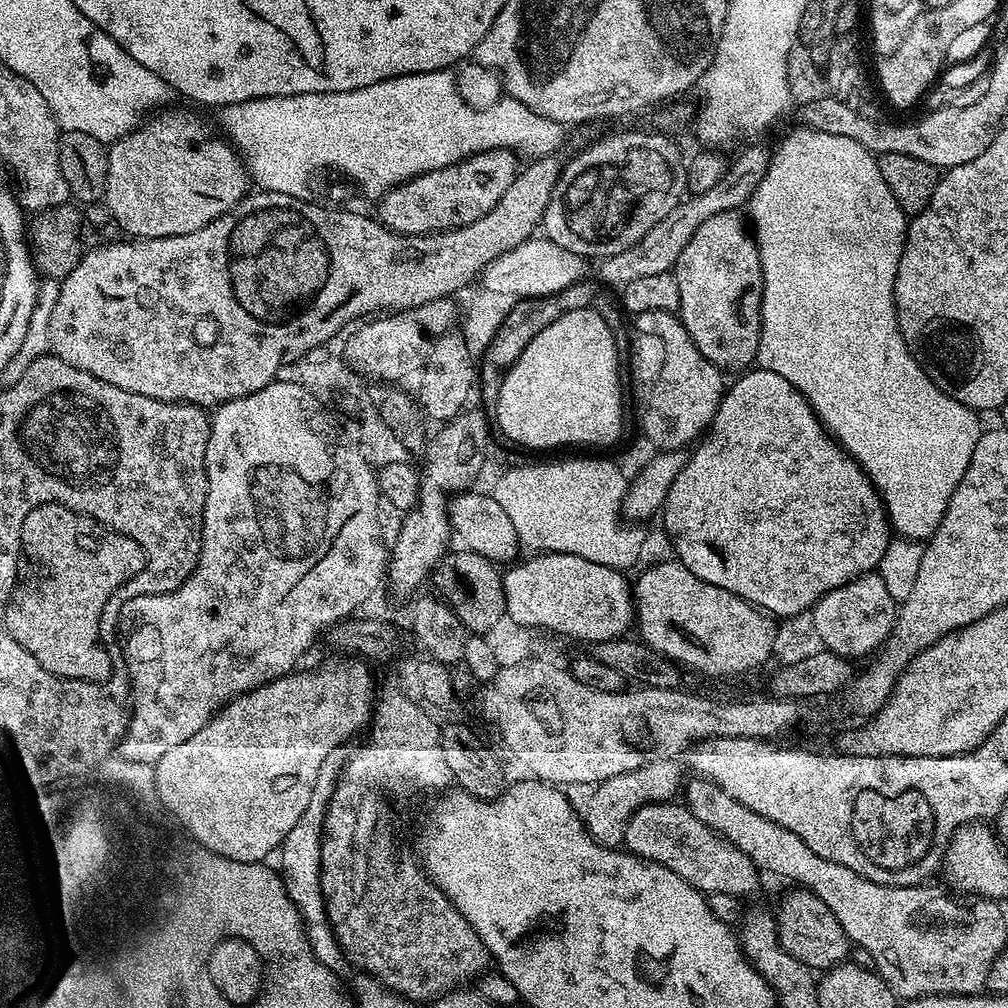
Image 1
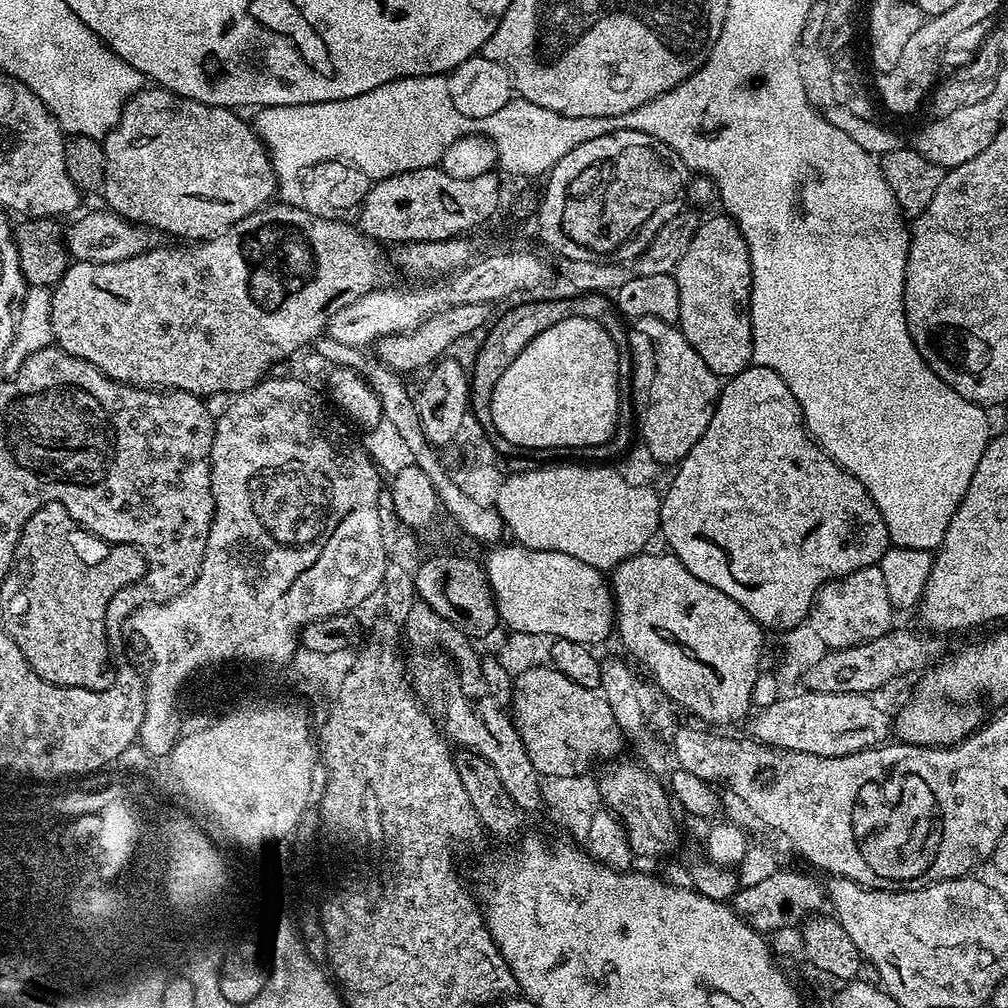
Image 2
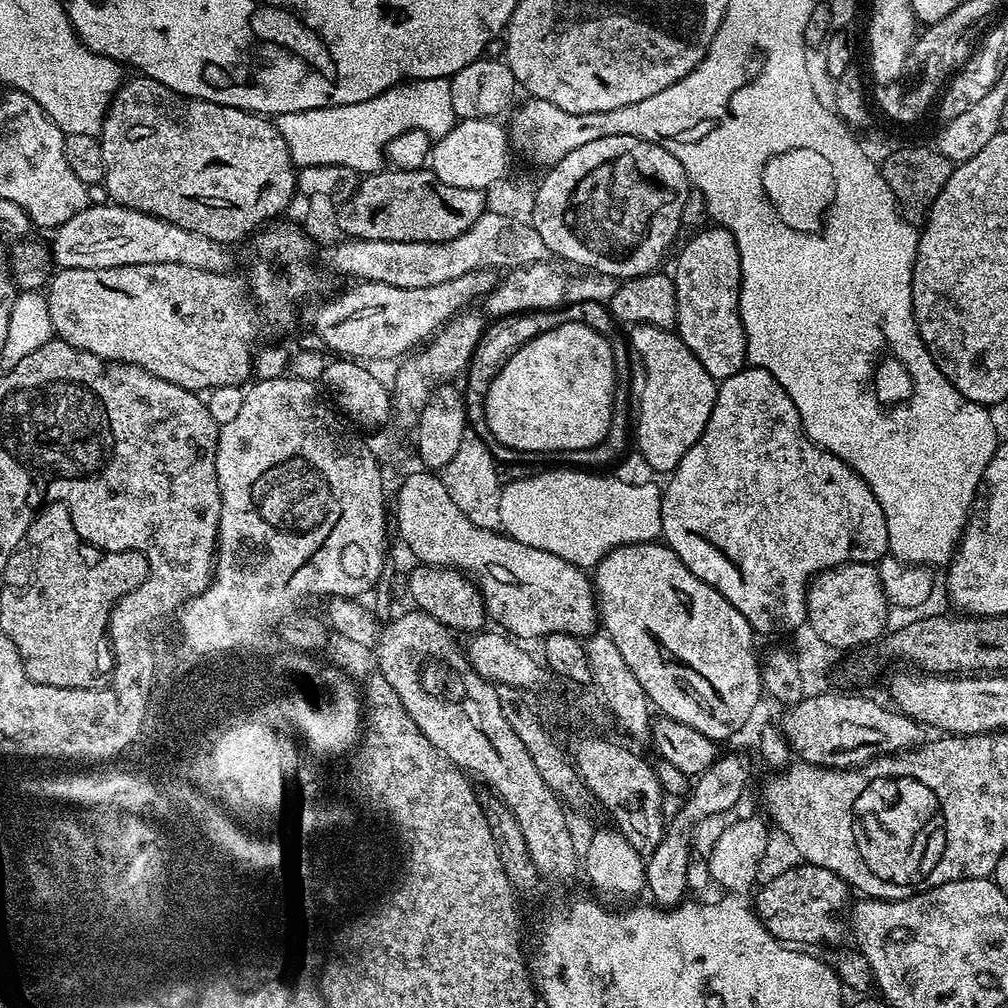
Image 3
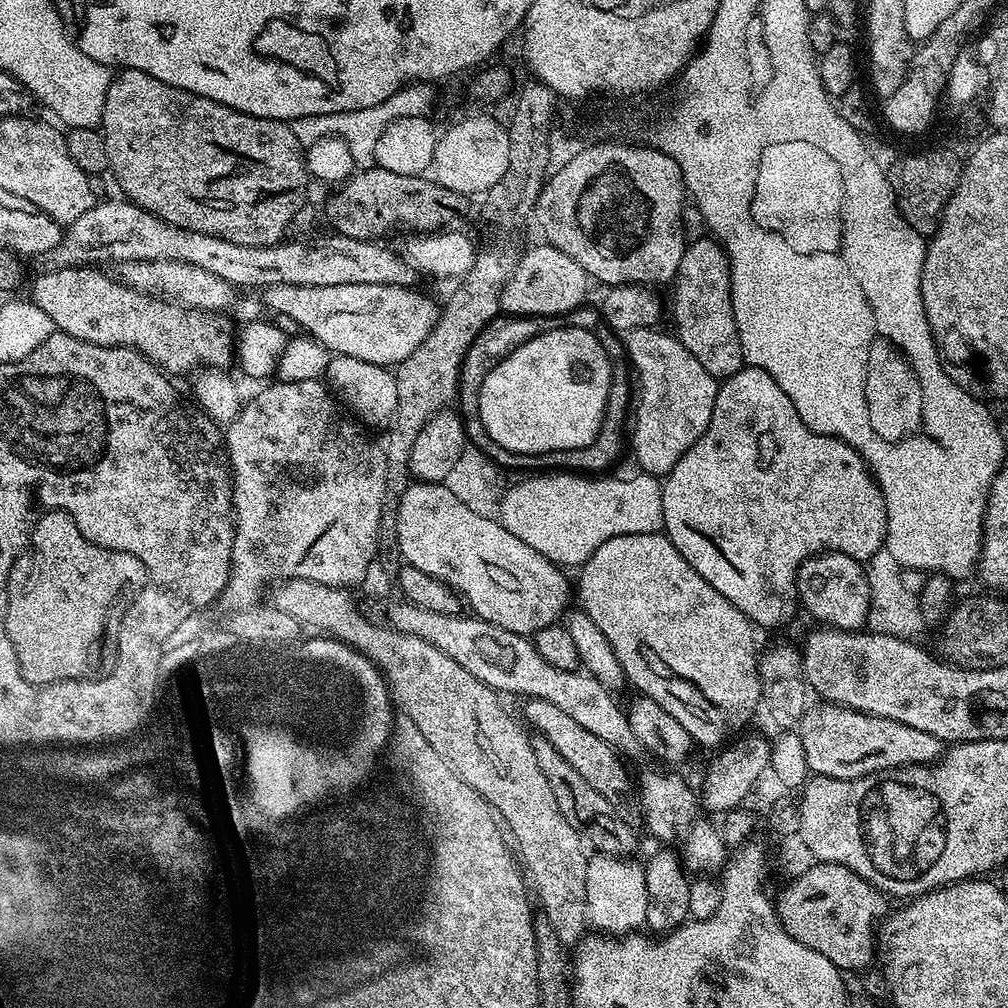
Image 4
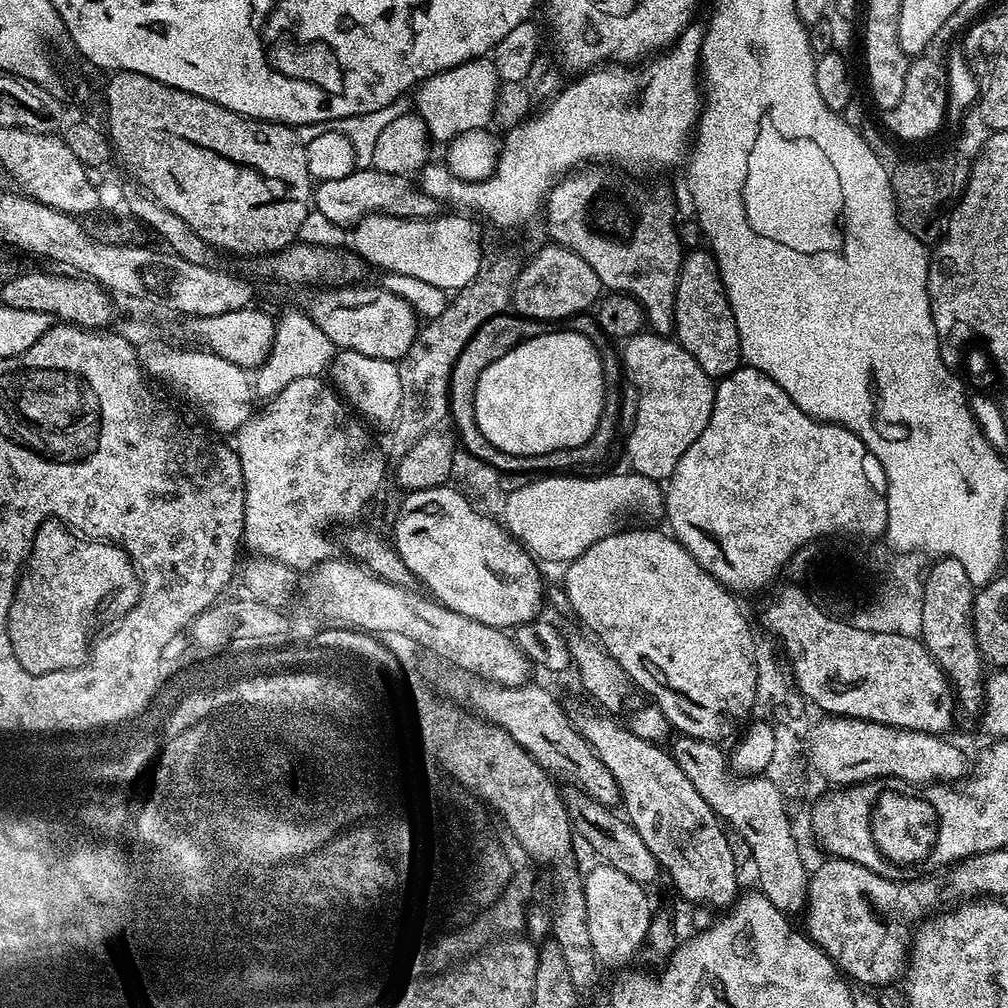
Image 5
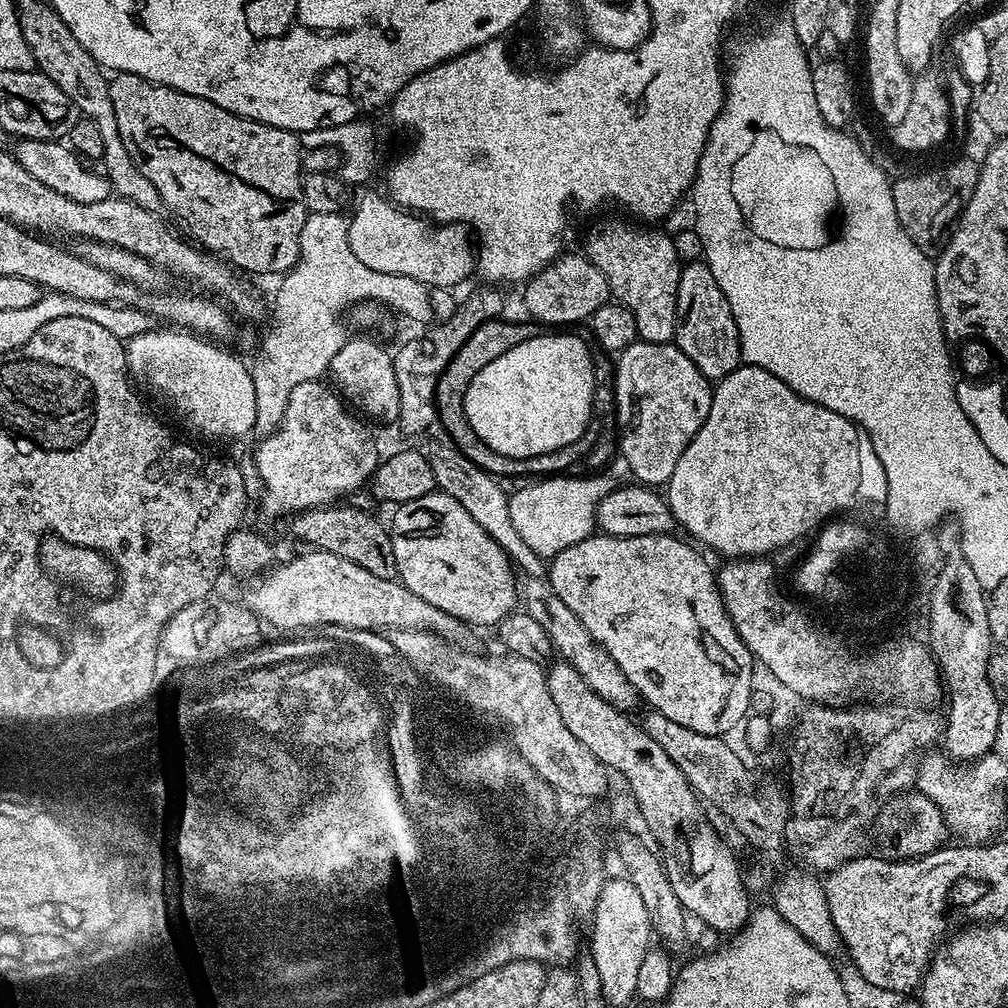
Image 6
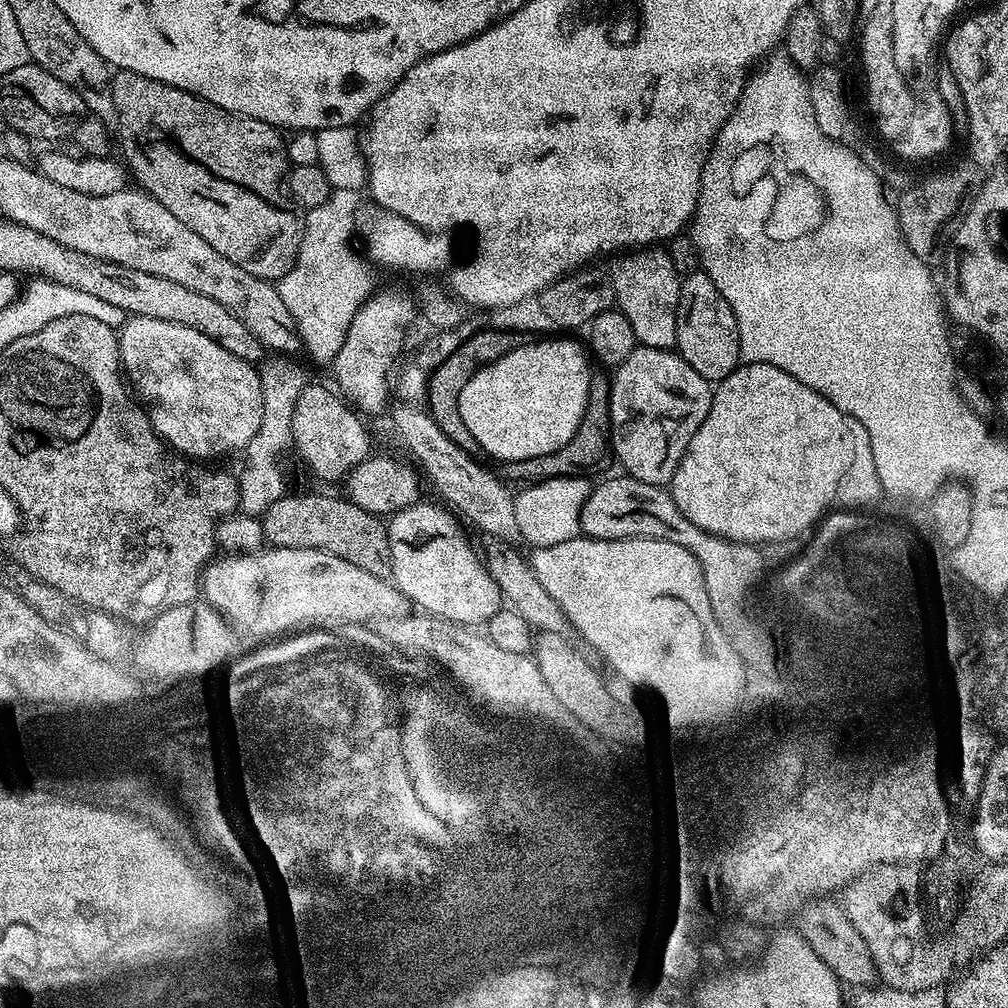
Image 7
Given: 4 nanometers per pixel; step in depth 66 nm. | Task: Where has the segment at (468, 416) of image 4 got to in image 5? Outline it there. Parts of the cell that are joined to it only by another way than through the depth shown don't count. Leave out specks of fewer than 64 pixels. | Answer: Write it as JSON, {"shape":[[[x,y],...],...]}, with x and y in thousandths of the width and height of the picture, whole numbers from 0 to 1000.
{"shape":[[[460,343],[453,358],[450,359],[449,369],[445,373],[445,407],[446,420],[452,424],[450,428],[451,436],[459,447],[472,455],[476,455],[483,462],[488,463],[494,469],[503,470],[503,468],[528,468],[524,470],[560,470],[564,466],[575,466],[578,460],[591,460],[607,444],[607,439],[611,437],[611,416],[615,413],[615,395],[617,395],[617,385],[599,385],[599,402],[593,423],[589,431],[577,442],[568,444],[559,444],[543,448],[541,452],[511,452],[502,450],[502,446],[494,446],[490,438],[482,438],[482,431],[474,427],[474,415],[470,415],[470,387],[474,383],[474,375],[486,363],[484,357],[494,359],[492,353],[464,353],[464,344]]]}

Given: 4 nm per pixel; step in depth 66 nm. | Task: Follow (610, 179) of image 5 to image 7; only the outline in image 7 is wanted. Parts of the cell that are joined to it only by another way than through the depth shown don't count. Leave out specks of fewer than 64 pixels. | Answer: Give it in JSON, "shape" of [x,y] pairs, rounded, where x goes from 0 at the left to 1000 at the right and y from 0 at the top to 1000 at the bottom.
{"shape":[[[648,244],[616,253],[607,266],[606,289],[614,310],[625,315],[632,342],[640,345],[671,344],[671,309],[675,295],[676,271],[671,268],[664,251]]]}

